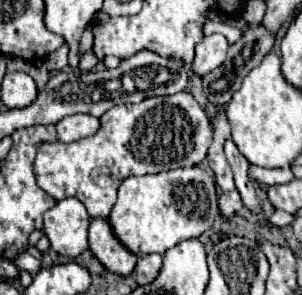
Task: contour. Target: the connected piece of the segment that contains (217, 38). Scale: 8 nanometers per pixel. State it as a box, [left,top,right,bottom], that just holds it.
[193,33,227,77]

